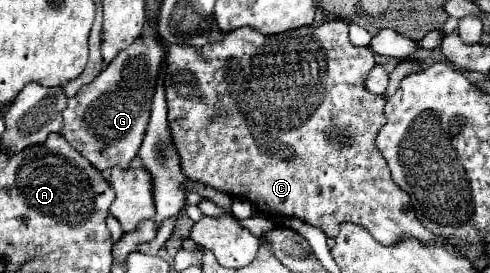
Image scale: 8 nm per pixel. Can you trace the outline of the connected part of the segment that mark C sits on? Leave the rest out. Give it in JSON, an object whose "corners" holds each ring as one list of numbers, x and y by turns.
{"corners":[[330,20,324,22,320,26,304,26,298,30,290,30,284,34,276,34,276,36,264,36,254,32,254,28,238,28,232,30,224,36,222,42,214,42,214,44,206,44,202,48,192,48,192,46,170,46,168,50,168,58,166,58,166,100,168,100,168,120,170,120,170,128,172,128,172,138,174,144,178,148,180,160,182,160,182,168,186,172,186,176,192,182,200,182,208,188,214,188,218,192,236,196,236,198,246,198,248,202,254,204,254,208,260,214,266,216,296,216,300,220,304,220,310,226,320,228,326,236,336,238,338,234,338,226,342,222,352,222,358,224,362,228,366,228,380,244,394,244,398,242,398,238,402,234,410,234,416,240,422,240,424,244,430,242,438,242,444,248,448,248,452,254,458,252,460,256,464,256,464,252,448,242,444,242,440,236,428,232,416,218,416,212,410,204,410,196,406,196,406,192,402,192,390,178,390,170,386,166,386,160,382,158,382,154,378,152,374,140,382,128,382,124,386,124,386,116,384,116,384,104,386,98,384,96,376,96,370,94,364,86,366,76,370,74,370,68,374,68,376,64,376,56,370,48,360,48,354,46,348,40,348,24,342,20]]}

